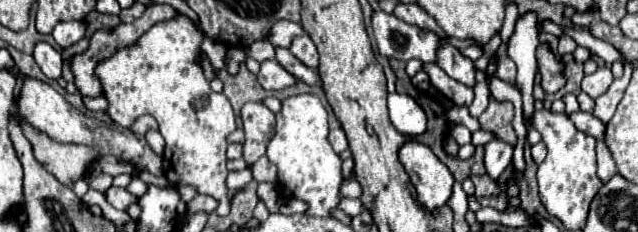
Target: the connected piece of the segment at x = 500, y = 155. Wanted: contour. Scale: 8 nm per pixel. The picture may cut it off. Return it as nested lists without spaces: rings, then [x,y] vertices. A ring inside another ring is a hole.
[[[491,140],[485,144],[485,168],[493,180],[497,180],[505,172],[505,168],[511,164],[511,158],[513,148],[507,142]]]

